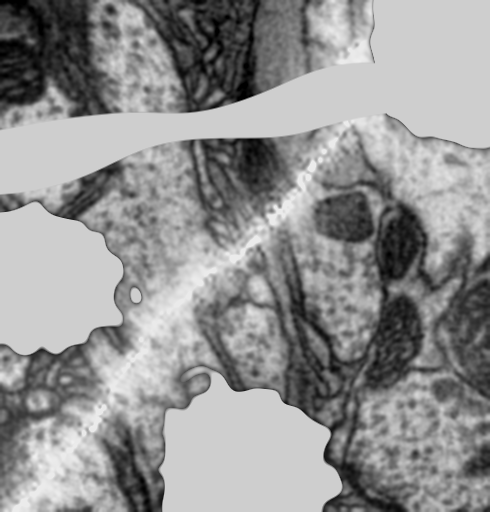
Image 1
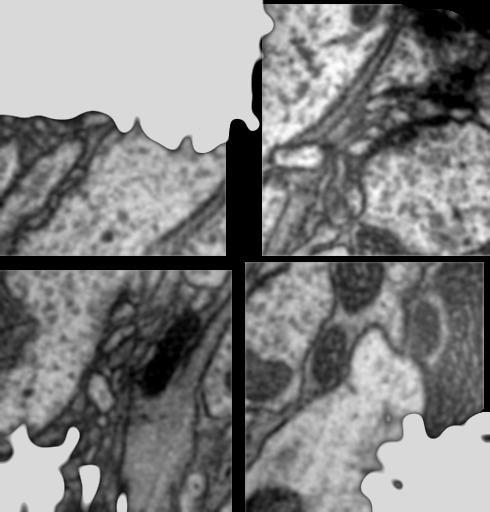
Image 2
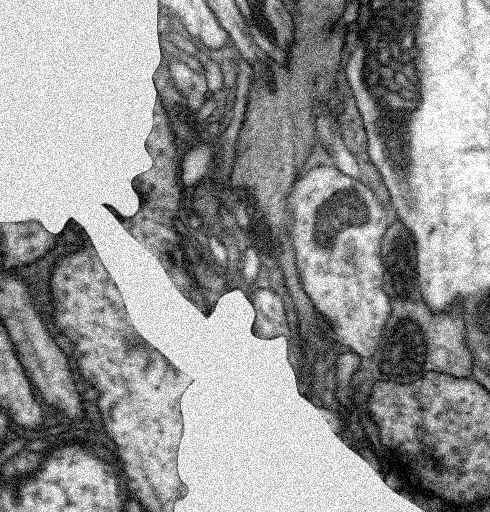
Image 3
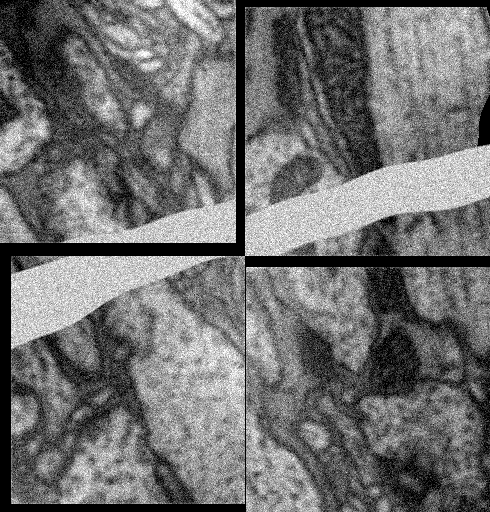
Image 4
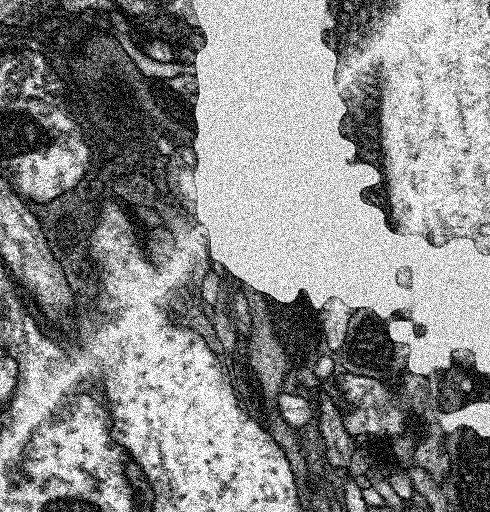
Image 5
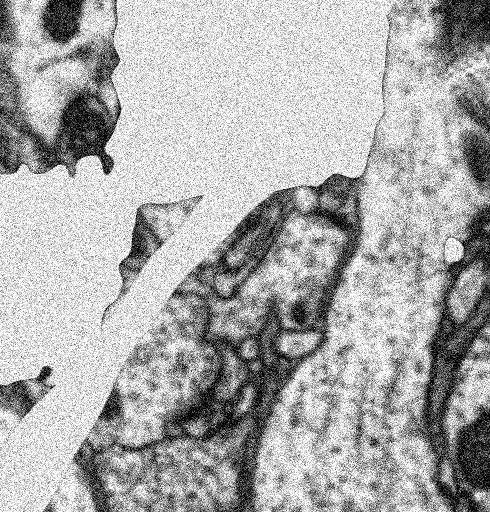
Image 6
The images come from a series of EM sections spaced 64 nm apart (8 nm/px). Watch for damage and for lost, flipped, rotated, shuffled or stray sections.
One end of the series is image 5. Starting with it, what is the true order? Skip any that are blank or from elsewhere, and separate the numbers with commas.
5, 4, 3, 2, 1, 6

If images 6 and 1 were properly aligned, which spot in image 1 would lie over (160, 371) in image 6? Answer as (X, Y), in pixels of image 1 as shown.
(405, 452)

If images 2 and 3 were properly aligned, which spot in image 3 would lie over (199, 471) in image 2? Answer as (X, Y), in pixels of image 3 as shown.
(320, 113)

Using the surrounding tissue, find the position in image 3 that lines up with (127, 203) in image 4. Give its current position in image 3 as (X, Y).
(175, 263)

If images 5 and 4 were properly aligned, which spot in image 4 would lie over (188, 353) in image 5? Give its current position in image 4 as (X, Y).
(219, 355)

